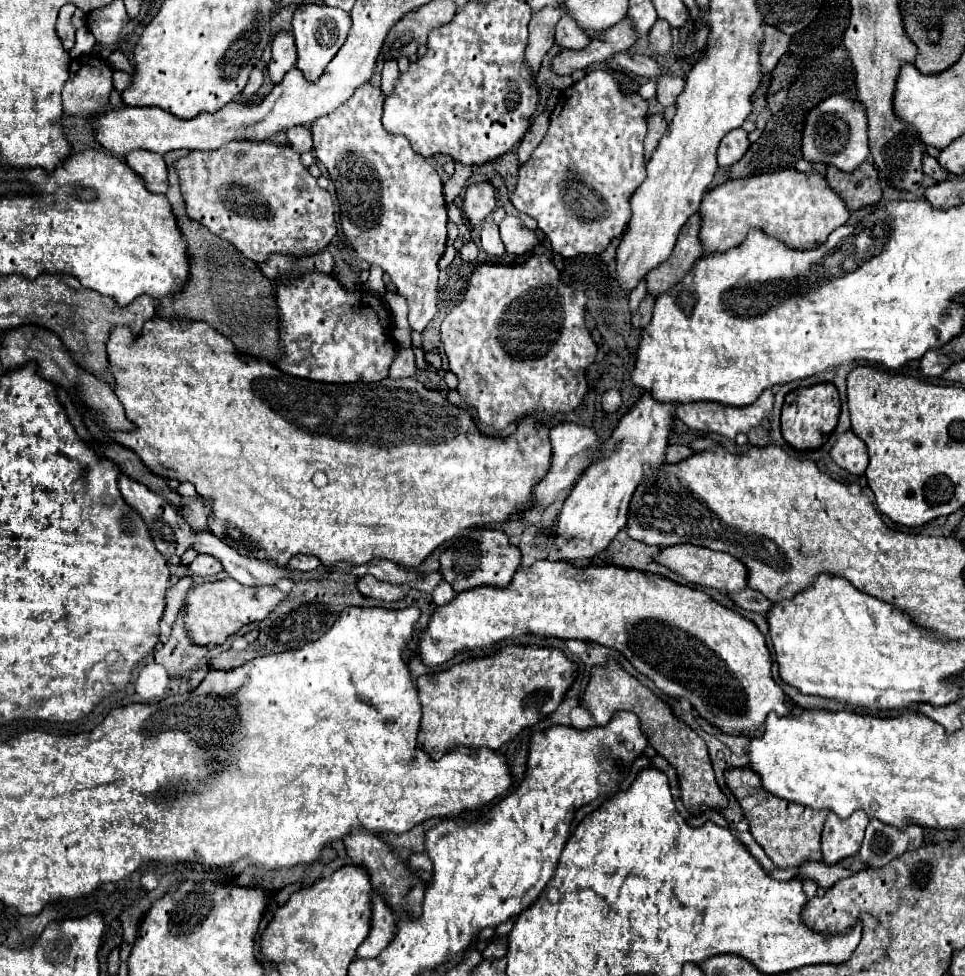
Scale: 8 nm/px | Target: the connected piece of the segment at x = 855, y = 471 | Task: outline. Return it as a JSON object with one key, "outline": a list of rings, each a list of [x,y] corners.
{"outline":[[[851,431],[839,435],[837,443],[833,445],[833,449],[829,451],[831,459],[845,471],[849,471],[851,475],[861,477],[867,469],[867,447],[863,441],[859,441],[859,437]]]}

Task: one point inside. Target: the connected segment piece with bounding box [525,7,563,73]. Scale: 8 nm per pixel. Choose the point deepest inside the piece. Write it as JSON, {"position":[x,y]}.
{"position":[542,26]}

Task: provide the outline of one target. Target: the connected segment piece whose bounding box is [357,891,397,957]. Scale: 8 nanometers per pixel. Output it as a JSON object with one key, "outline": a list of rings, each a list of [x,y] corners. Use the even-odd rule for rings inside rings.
{"outline":[[[375,893],[371,895],[371,931],[367,939],[359,945],[357,957],[375,957],[381,953],[383,947],[387,947],[387,941],[391,941],[391,933],[395,931],[395,913],[389,909],[383,895]]]}

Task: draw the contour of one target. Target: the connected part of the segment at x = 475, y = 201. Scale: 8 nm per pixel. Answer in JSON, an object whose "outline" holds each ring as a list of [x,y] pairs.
{"outline":[[[489,181],[473,183],[465,189],[463,197],[463,213],[467,217],[469,227],[479,227],[483,219],[495,209],[495,187]]]}

